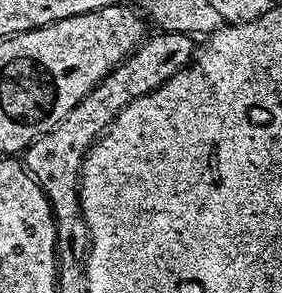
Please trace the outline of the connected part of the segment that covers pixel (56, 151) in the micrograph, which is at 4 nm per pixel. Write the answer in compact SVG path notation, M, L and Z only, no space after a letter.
M165 31L155 33L152 39L151 36L144 38L76 107L65 113L56 127L49 129L49 133L37 136L22 152L23 166L37 181L37 185L41 185L45 197L51 203L51 212L55 218L55 253L60 264L82 264L89 246L87 222L83 220L83 210L79 204L79 180L87 150L107 130L117 113L125 109L125 105L169 81L169 77L191 62L196 50L196 40L190 34Z

